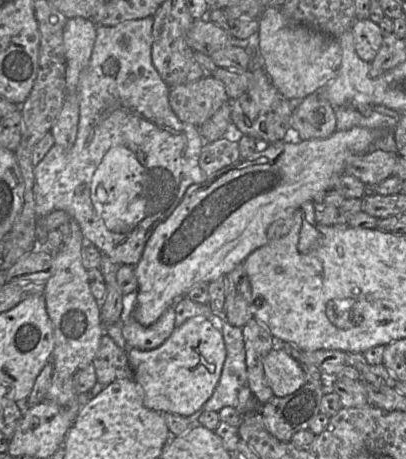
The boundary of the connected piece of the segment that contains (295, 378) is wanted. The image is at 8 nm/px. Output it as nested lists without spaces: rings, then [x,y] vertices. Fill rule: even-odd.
[[[277,344],[263,360],[265,379],[274,396],[285,397],[307,383],[299,362]]]

